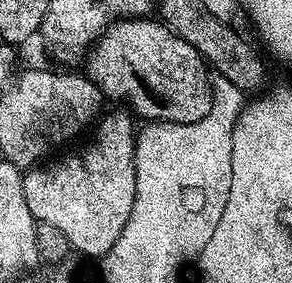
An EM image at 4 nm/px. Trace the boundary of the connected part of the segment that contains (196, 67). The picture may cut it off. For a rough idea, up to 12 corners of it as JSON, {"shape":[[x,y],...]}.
{"shape":[[157,18],[119,19],[88,78],[142,121],[208,117],[199,51]]}

